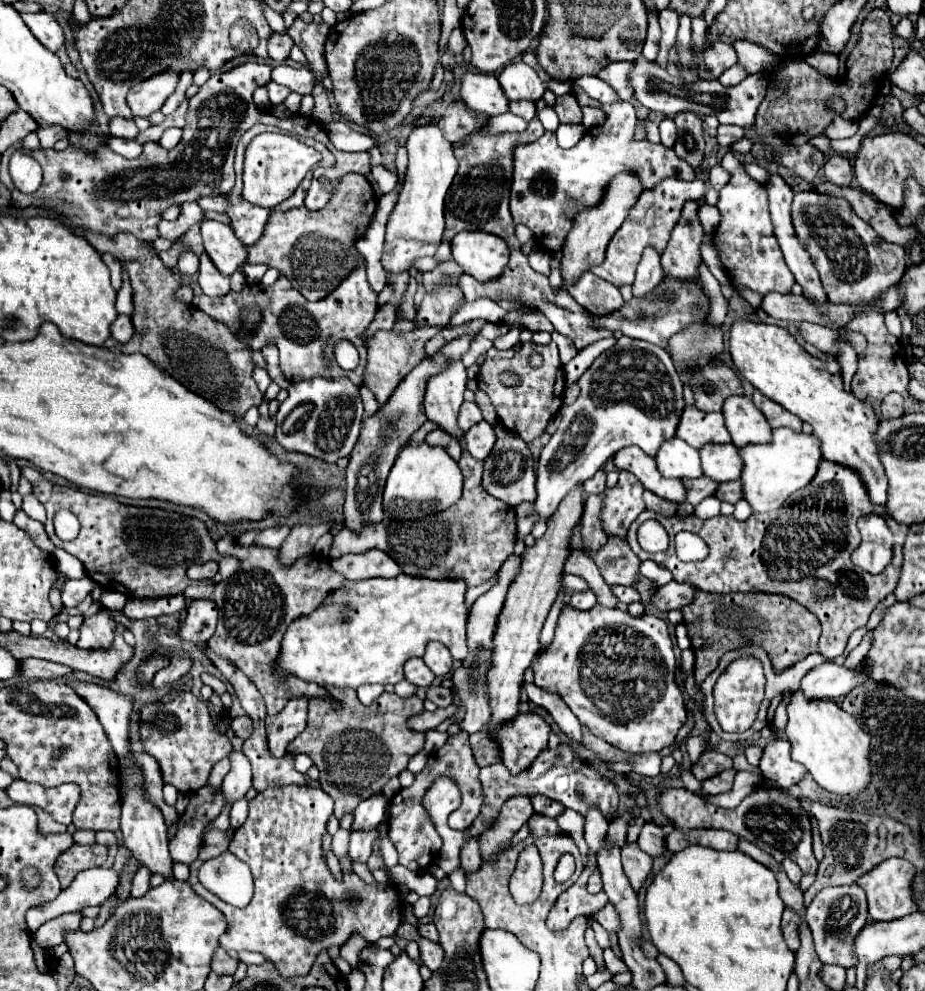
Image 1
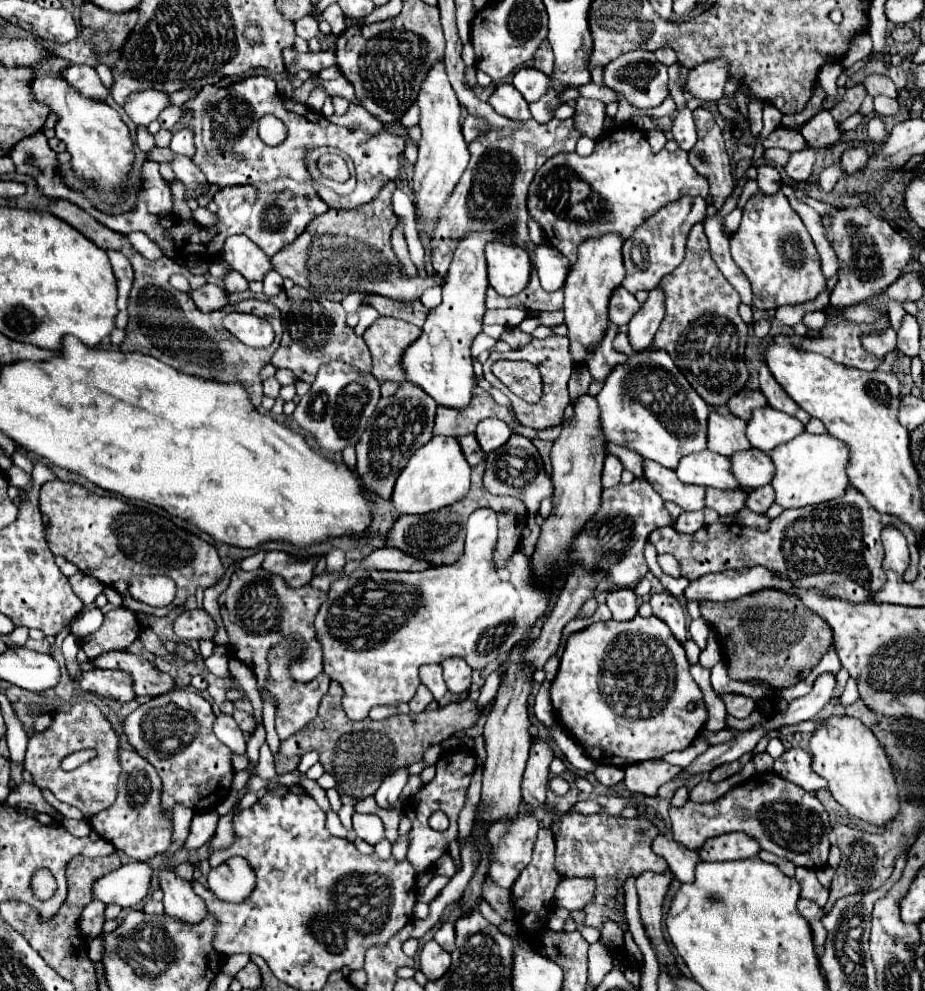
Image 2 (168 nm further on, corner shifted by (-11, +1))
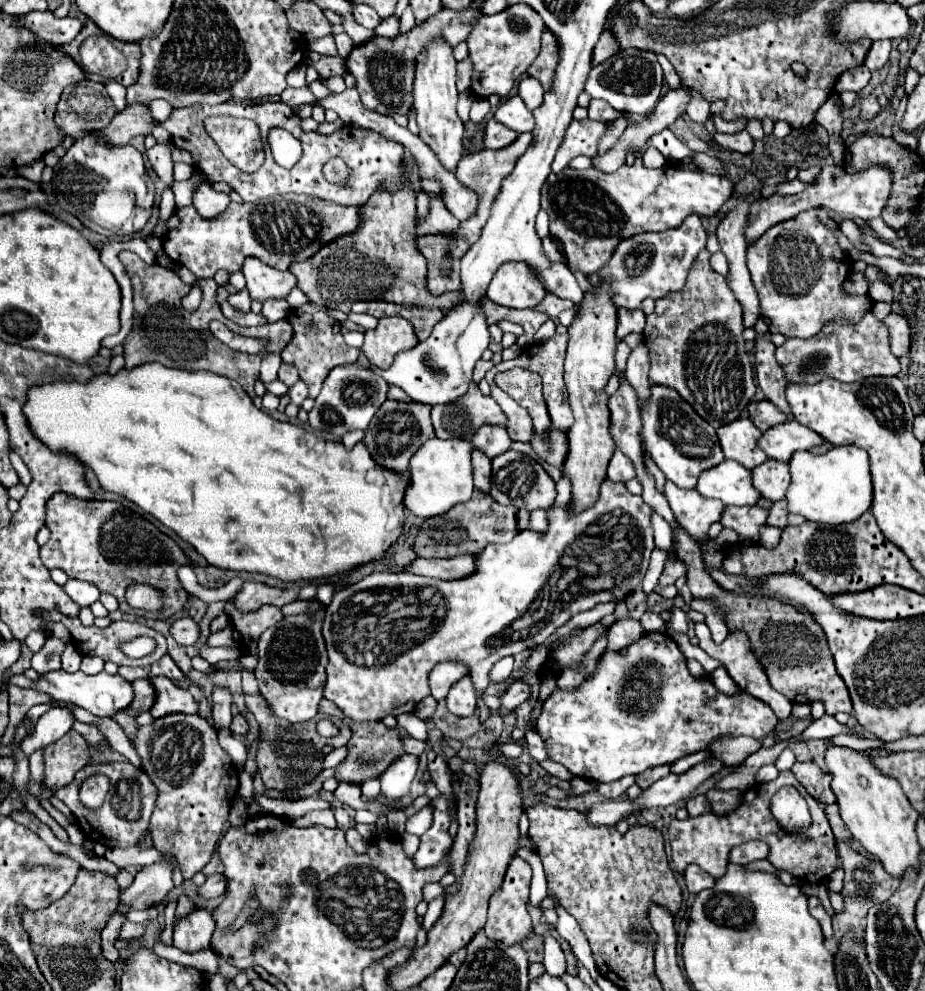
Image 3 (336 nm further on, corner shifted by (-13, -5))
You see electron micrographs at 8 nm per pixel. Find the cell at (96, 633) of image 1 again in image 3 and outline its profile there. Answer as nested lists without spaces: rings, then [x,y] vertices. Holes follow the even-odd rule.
[[[54,612],[54,614],[46,614],[46,616],[48,616],[50,620],[58,620],[58,622],[62,622],[66,628],[70,628],[70,634],[72,634],[72,638],[74,638],[74,644],[80,648],[82,654],[100,656],[104,662],[114,662],[114,664],[118,664],[118,666],[144,667],[148,666],[148,664],[154,664],[156,660],[162,658],[162,654],[166,654],[166,638],[164,638],[160,632],[152,630],[150,626],[144,626],[144,624],[138,624],[138,622],[124,622],[124,620],[120,620],[120,622],[112,622],[108,628],[96,628],[96,626],[84,628],[84,626],[80,624],[78,618],[68,618],[68,616],[62,616],[60,612],[58,612],[58,614],[56,614],[56,612]],[[140,636],[154,638],[154,640],[156,640],[156,650],[154,650],[152,654],[144,656],[144,658],[128,658],[128,656],[120,650],[120,644],[130,642],[130,640],[140,638]]]

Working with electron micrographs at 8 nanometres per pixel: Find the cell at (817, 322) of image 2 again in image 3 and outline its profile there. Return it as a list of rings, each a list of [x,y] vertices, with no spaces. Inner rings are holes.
[[[806,210],[794,220],[774,224],[774,228],[766,230],[766,236],[748,244],[748,270],[760,296],[760,312],[764,318],[770,318],[772,334],[812,338],[828,320],[838,316],[860,320],[872,306],[868,296],[846,296],[840,290],[848,276],[848,256],[840,250],[836,236],[818,222],[814,210]]]

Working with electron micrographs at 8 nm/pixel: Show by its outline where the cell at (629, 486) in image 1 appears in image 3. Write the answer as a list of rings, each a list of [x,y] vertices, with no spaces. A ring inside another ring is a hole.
[[[604,480],[602,488],[600,488],[600,498],[598,502],[580,512],[578,516],[570,516],[568,508],[550,508],[548,510],[548,532],[540,534],[540,532],[532,532],[532,530],[522,530],[518,532],[518,536],[510,542],[510,544],[488,544],[480,554],[474,556],[476,562],[476,570],[470,576],[464,576],[462,580],[450,580],[450,582],[440,582],[434,578],[426,578],[426,576],[416,576],[416,574],[406,574],[406,572],[378,572],[378,574],[370,574],[366,578],[362,578],[356,584],[348,584],[344,588],[340,588],[330,606],[326,608],[326,618],[322,624],[322,636],[326,640],[326,648],[328,653],[328,664],[326,666],[326,688],[324,688],[324,698],[332,700],[346,718],[354,720],[354,722],[378,722],[388,714],[400,716],[404,712],[414,712],[416,704],[428,696],[428,674],[430,670],[444,662],[444,660],[456,660],[468,666],[474,684],[476,684],[476,696],[480,696],[484,692],[484,688],[490,682],[490,670],[492,666],[502,660],[504,656],[510,654],[518,654],[526,648],[532,648],[536,644],[546,642],[560,626],[564,626],[574,614],[582,612],[582,610],[590,610],[594,604],[598,602],[612,602],[612,600],[624,600],[628,594],[632,594],[640,582],[646,576],[648,570],[648,562],[650,562],[650,554],[654,550],[654,530],[652,530],[652,514],[654,510],[642,500],[642,496],[634,496],[626,490],[624,484],[618,482],[610,482]]]

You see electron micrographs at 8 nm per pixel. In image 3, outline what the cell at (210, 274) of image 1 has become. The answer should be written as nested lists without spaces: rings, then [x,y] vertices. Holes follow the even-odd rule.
[[[242,288],[242,290],[234,292],[234,294],[230,294],[228,302],[230,302],[230,306],[232,306],[232,308],[236,308],[236,310],[250,312],[250,304],[252,304],[252,300],[250,300],[250,294],[246,292],[246,288]]]

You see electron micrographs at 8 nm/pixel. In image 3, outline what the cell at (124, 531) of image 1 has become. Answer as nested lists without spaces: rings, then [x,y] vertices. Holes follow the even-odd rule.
[[[56,492],[50,496],[50,500],[46,502],[46,526],[50,528],[52,536],[50,540],[40,548],[40,558],[44,562],[46,568],[60,568],[68,574],[68,578],[76,578],[76,580],[86,580],[92,582],[100,588],[100,592],[108,592],[112,596],[118,598],[120,602],[120,610],[126,614],[134,614],[134,616],[144,616],[144,618],[158,618],[158,620],[168,620],[174,614],[178,614],[182,610],[182,606],[188,600],[188,592],[182,588],[180,580],[178,580],[178,568],[180,566],[190,566],[194,568],[194,564],[190,562],[190,558],[184,554],[182,548],[178,548],[178,544],[162,534],[150,520],[146,520],[144,516],[128,510],[126,506],[122,506],[120,502],[108,502],[108,500],[80,500],[76,496],[64,494],[64,492]],[[128,582],[144,582],[144,584],[152,584],[156,588],[164,590],[164,608],[160,612],[144,612],[144,610],[134,610],[126,604],[124,600],[124,592],[130,586]]]

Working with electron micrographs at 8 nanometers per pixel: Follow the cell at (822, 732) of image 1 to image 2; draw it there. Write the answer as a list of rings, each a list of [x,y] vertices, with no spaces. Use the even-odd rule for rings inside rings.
[[[832,716],[828,724],[820,726],[810,738],[812,768],[828,782],[828,788],[838,804],[854,818],[872,826],[886,826],[900,812],[898,786],[884,748],[870,728],[850,716]]]

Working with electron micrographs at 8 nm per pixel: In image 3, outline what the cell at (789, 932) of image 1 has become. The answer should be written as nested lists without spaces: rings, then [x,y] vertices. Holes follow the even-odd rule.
[[[812,896],[812,898],[808,898],[808,906],[810,906],[810,914],[820,922],[820,928],[822,928],[822,932],[824,932],[824,938],[826,938],[826,940],[832,938],[832,922],[830,922],[830,916],[824,912],[820,900]]]

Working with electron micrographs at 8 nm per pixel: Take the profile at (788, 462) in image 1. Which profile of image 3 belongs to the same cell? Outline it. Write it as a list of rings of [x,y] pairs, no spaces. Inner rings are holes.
[[[834,446],[826,454],[798,450],[788,460],[792,482],[786,492],[788,512],[800,514],[810,522],[842,524],[856,520],[872,504],[872,480],[868,454],[858,446]]]

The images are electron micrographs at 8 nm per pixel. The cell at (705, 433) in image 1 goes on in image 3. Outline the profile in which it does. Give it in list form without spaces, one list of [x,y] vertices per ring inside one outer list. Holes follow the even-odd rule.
[[[734,420],[734,424],[726,424],[726,428],[718,428],[718,440],[726,458],[744,464],[746,468],[754,468],[762,464],[768,456],[756,446],[762,432],[754,428],[754,424],[746,420]]]

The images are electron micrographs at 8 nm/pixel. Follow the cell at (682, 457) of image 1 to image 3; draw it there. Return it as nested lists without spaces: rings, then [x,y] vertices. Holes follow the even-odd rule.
[[[724,460],[722,464],[702,472],[696,490],[702,496],[718,498],[732,506],[754,506],[760,498],[750,482],[750,470],[734,460]]]

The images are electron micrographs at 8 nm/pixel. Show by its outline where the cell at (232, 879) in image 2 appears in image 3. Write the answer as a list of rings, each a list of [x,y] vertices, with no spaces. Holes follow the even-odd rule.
[[[212,874],[200,886],[200,896],[204,896],[204,898],[216,898],[216,896],[222,896],[226,892],[226,888],[228,888],[228,880],[224,878],[224,874]]]

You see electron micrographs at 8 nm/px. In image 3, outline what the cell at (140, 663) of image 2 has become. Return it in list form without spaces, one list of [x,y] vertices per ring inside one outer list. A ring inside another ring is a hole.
[[[154,676],[150,678],[156,690],[156,700],[154,708],[150,708],[150,714],[154,718],[166,716],[170,712],[186,712],[186,714],[196,714],[198,704],[194,702],[192,694],[186,688],[180,688],[166,676]]]

